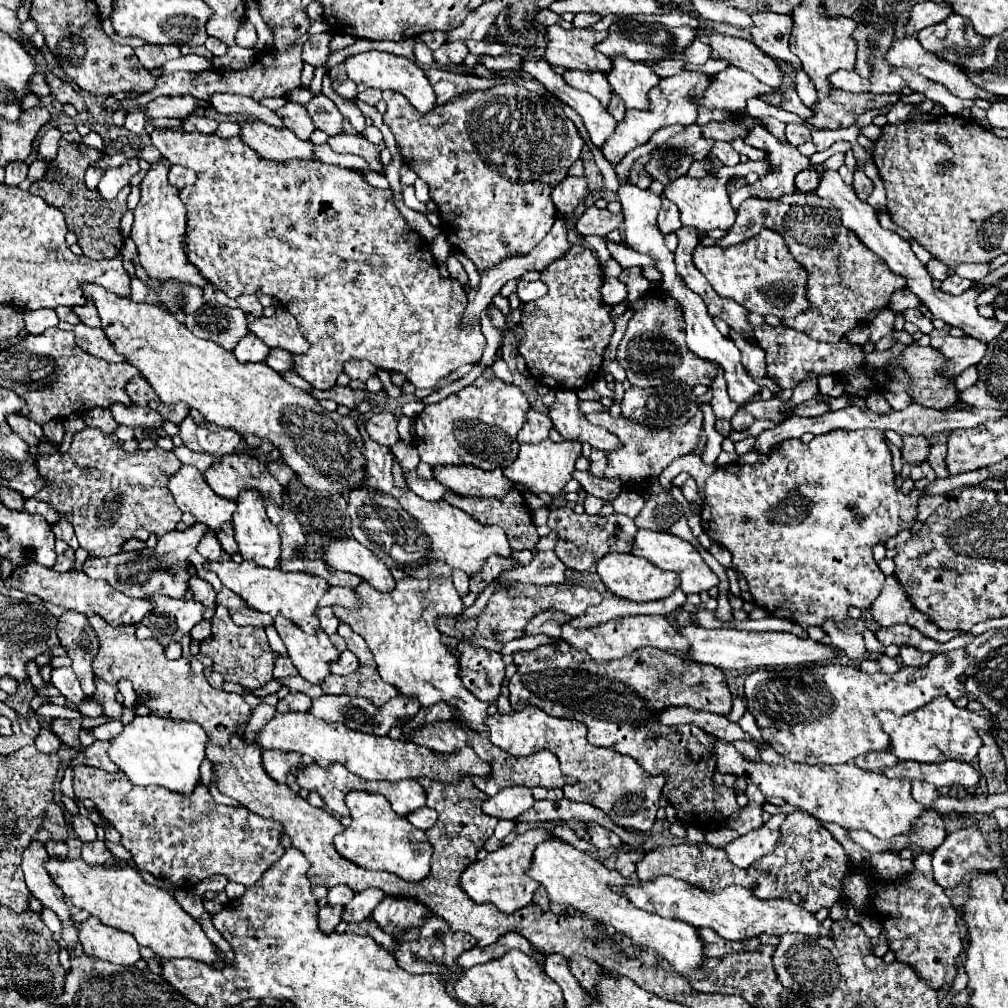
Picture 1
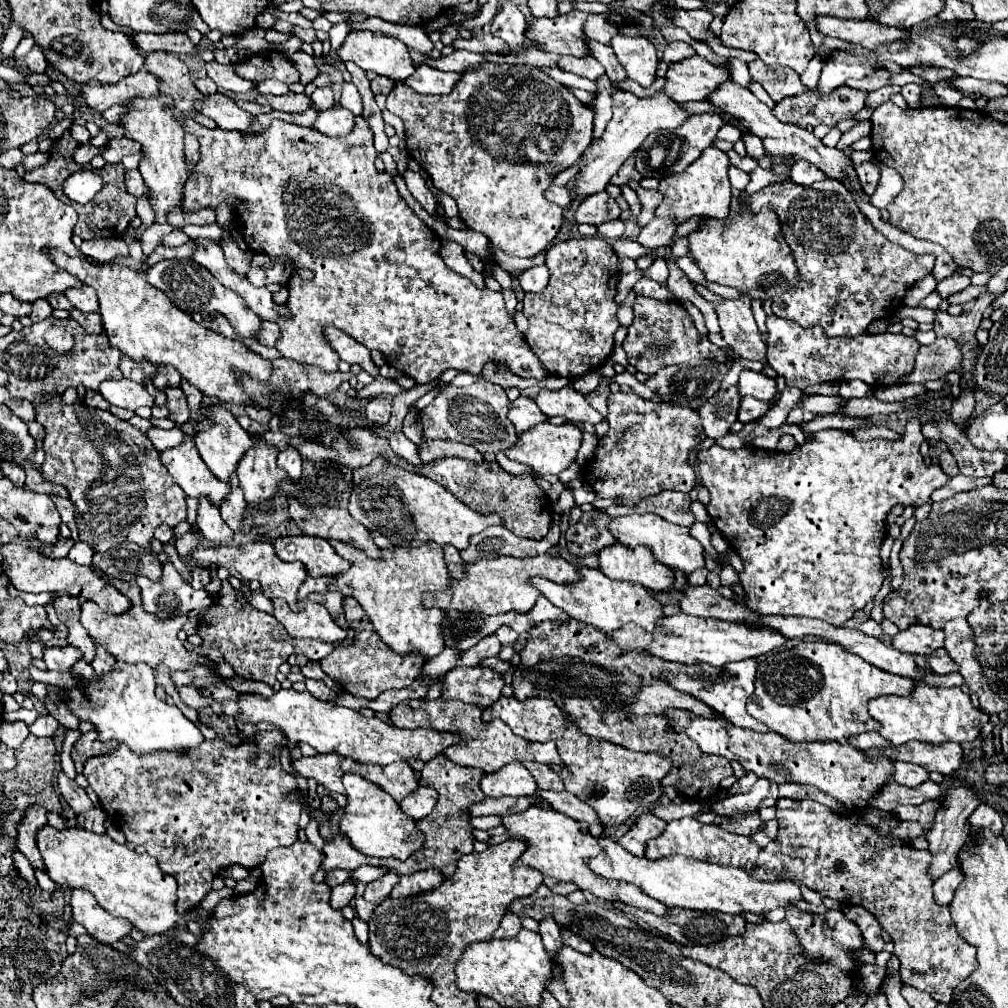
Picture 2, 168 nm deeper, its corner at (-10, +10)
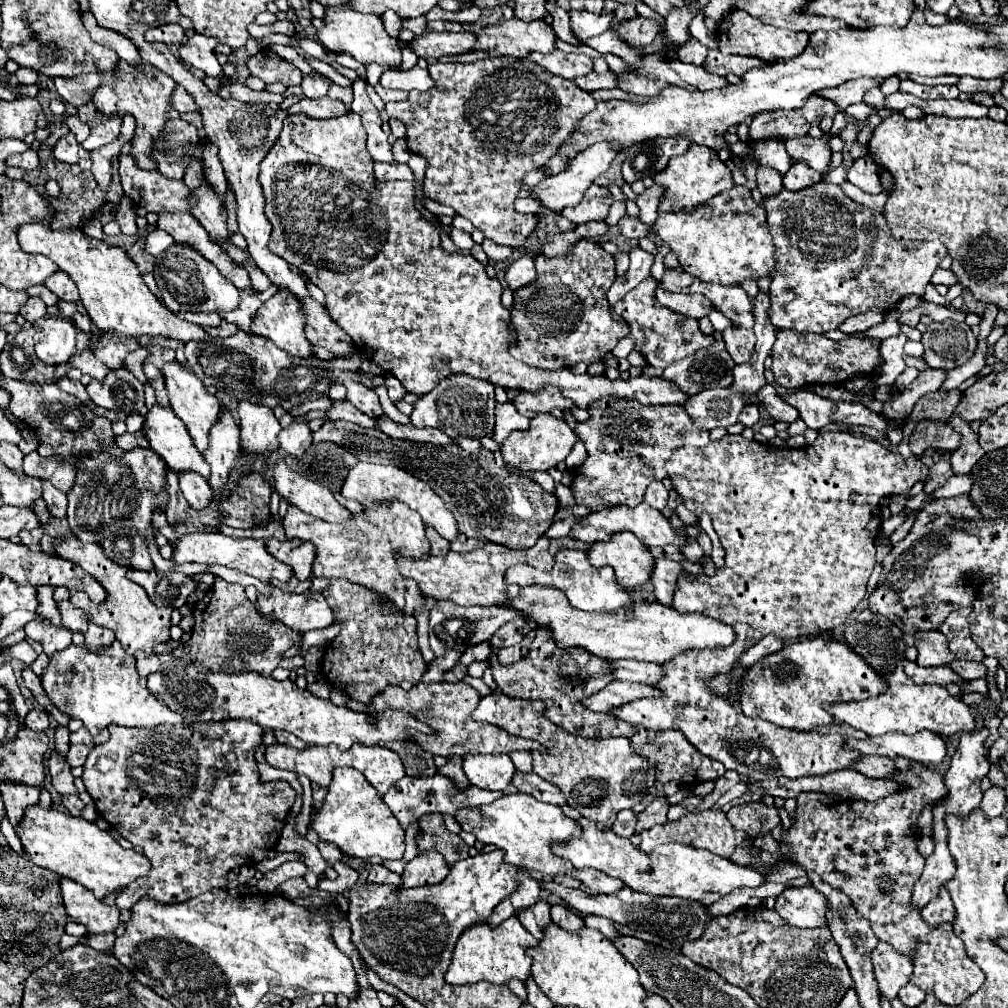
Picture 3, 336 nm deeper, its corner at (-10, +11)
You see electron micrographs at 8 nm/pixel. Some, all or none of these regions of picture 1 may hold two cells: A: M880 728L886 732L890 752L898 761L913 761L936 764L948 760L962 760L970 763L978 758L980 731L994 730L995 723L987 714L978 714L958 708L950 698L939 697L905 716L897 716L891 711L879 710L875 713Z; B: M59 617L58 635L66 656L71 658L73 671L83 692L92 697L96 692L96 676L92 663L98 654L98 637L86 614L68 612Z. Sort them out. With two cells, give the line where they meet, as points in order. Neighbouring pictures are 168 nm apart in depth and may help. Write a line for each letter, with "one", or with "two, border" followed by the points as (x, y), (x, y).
A: one
B: one

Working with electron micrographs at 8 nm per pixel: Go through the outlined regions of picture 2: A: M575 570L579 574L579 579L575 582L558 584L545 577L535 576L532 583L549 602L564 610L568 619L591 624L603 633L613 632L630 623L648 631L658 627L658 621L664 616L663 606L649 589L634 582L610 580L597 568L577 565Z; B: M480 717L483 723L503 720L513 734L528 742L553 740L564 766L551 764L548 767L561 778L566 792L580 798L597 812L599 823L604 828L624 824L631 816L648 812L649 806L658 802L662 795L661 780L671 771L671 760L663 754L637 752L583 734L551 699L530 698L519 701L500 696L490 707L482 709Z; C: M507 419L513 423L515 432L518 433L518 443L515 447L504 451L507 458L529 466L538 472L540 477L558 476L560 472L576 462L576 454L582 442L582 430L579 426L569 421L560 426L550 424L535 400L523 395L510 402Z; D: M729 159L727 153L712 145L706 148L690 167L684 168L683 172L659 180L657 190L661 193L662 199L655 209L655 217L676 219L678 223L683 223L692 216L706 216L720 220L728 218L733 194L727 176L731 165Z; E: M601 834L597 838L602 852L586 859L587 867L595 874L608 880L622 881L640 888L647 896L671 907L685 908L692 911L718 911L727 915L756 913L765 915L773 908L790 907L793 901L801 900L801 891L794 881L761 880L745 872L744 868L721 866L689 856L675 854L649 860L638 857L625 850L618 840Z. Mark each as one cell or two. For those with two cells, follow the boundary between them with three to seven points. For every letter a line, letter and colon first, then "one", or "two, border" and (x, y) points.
A: one
B: one
C: two, border (546, 421), (539, 422), (518, 435)
D: one
E: one

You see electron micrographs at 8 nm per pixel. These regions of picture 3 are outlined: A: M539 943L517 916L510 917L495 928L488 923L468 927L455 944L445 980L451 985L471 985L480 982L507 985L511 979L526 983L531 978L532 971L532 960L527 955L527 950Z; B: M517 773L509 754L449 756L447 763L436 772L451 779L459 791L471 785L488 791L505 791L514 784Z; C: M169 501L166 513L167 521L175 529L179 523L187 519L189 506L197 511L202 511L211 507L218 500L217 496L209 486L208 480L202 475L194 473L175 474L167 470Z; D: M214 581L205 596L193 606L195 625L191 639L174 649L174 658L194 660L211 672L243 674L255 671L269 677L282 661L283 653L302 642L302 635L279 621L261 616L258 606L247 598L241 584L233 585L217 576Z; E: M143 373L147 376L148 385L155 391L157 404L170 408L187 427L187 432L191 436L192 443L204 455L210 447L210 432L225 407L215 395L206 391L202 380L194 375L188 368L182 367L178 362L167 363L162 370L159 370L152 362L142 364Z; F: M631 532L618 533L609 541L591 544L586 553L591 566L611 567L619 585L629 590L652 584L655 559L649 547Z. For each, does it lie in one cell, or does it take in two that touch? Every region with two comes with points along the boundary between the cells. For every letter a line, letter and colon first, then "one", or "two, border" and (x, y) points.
A: one
B: two, border (462, 757), (462, 771), (471, 784)
C: two, border (178, 474), (178, 486), (190, 505)
D: one
E: two, border (162, 370), (165, 389), (170, 407)
F: one

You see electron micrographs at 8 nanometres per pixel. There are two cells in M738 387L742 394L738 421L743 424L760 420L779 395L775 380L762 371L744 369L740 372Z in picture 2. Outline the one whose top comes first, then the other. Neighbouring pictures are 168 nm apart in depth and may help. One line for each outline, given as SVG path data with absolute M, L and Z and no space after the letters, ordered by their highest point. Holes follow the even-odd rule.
M744 369L740 372L738 387L742 396L751 396L767 403L773 403L779 395L775 380L762 371Z
M742 396L738 411L738 421L743 424L757 422L765 413L767 413L770 403L756 400L751 396Z

